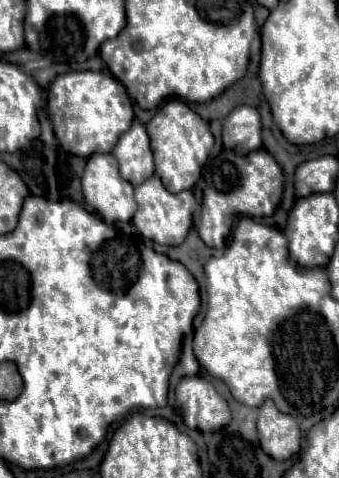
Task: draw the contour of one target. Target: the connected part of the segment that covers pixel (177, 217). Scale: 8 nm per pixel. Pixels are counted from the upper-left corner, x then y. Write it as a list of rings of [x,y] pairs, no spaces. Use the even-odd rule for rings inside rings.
[[[152,175],[150,179],[146,179],[144,183],[134,187],[136,191],[136,213],[132,217],[134,227],[150,241],[160,243],[160,245],[180,245],[192,225],[192,213],[194,213],[194,195],[192,191],[180,191],[180,193],[170,193],[166,191],[166,187],[162,185],[158,175]]]

